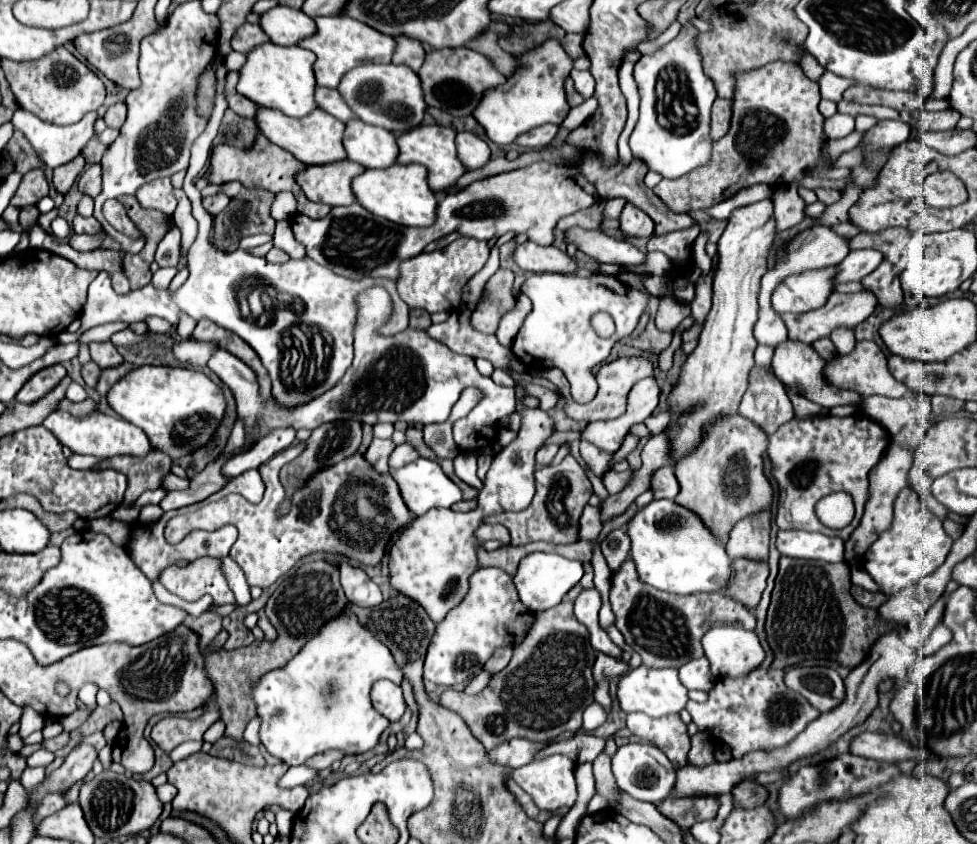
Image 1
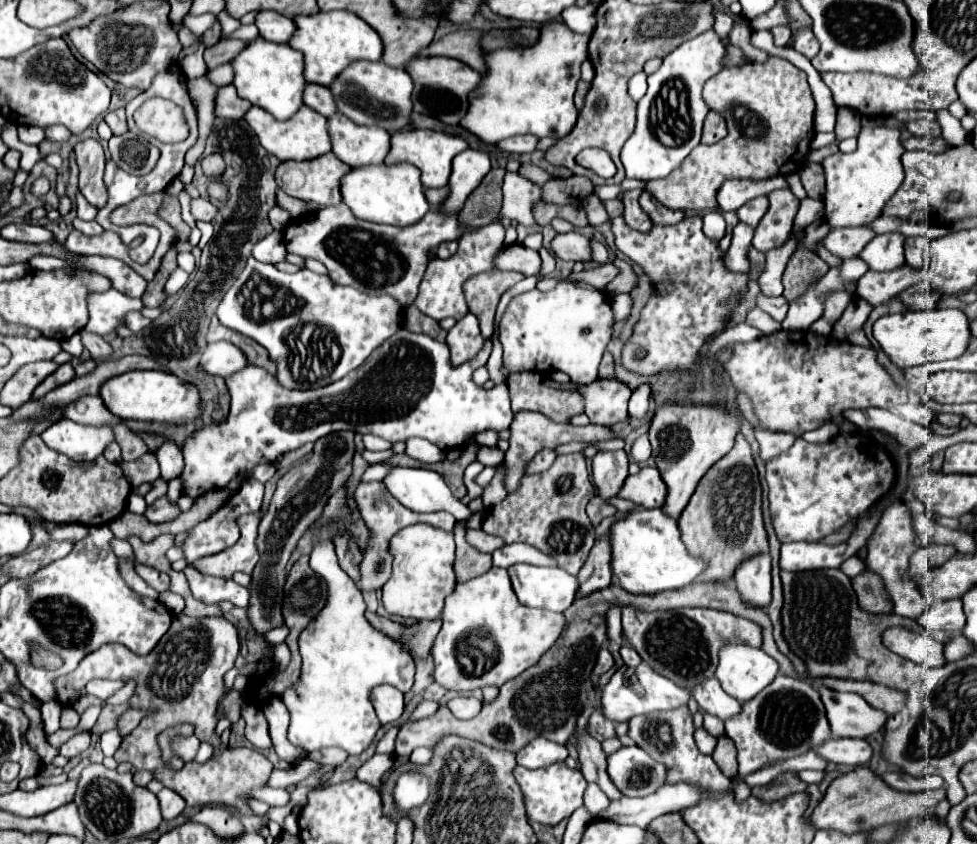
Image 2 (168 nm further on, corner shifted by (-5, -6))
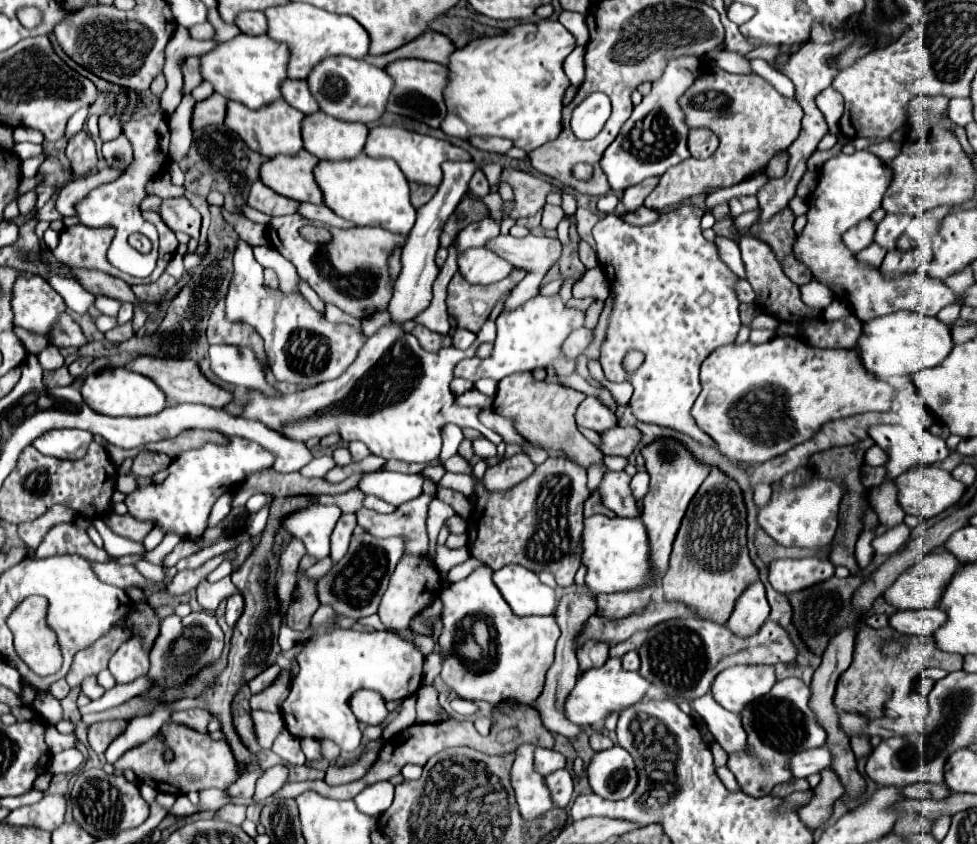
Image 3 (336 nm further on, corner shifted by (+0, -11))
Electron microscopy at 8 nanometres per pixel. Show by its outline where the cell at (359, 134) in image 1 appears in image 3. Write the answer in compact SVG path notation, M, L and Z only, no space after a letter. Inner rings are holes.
M324 112L306 114L302 120L304 148L316 158L342 160L362 154L368 128L364 124L352 124L336 120Z

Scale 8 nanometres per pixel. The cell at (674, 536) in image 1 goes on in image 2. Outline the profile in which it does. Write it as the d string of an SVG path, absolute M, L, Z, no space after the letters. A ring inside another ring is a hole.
M637 509L625 519L611 525L613 559L611 569L619 585L633 595L655 595L661 591L683 589L691 585L705 569L707 561L701 555L691 555L681 541L677 521L663 509Z

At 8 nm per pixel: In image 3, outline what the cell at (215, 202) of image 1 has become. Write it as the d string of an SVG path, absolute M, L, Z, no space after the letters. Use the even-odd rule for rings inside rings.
M166 198L158 212L172 232L186 232L190 238L200 236L200 212L186 198Z

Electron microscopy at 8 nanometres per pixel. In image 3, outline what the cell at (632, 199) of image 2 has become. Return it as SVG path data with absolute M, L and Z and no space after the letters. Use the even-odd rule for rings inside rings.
M652 176L652 178L642 180L640 184L636 184L636 186L628 188L628 190L624 190L622 202L624 202L626 210L628 210L628 212L632 212L632 210L640 208L640 206L644 204L644 200L646 200L648 192L652 192L652 190L656 188L656 184L658 184L658 182L660 182L660 178L658 178L658 176Z

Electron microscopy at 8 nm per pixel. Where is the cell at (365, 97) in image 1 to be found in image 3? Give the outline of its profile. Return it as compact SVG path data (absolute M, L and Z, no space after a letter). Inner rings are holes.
M328 56L318 62L306 78L310 94L316 98L322 112L346 122L374 122L384 114L384 102L392 92L392 78L376 66L350 56Z

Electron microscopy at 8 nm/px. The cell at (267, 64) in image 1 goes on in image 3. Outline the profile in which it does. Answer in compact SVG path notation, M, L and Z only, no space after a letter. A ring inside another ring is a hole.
M238 34L236 38L218 44L214 50L200 56L200 74L214 86L214 92L228 100L240 102L252 110L258 110L280 98L280 82L286 78L288 48L266 34L248 36Z

